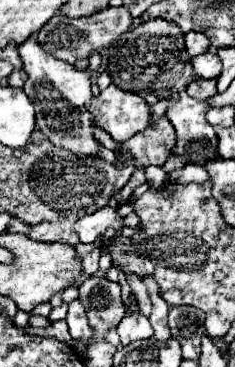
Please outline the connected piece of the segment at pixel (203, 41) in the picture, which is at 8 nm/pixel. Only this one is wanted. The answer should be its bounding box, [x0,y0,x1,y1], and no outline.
[186,31,210,57]

